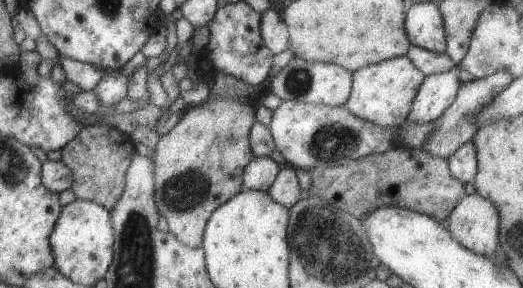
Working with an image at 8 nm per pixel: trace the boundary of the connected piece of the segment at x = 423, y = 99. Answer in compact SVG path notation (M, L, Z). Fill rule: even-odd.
M455 69L424 77L413 97L406 120L429 123L439 119L455 98L461 82Z

